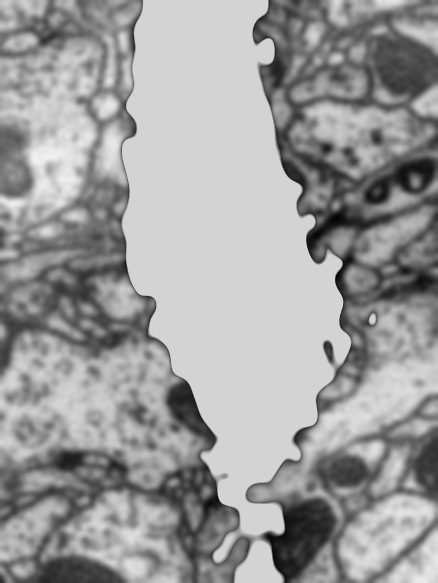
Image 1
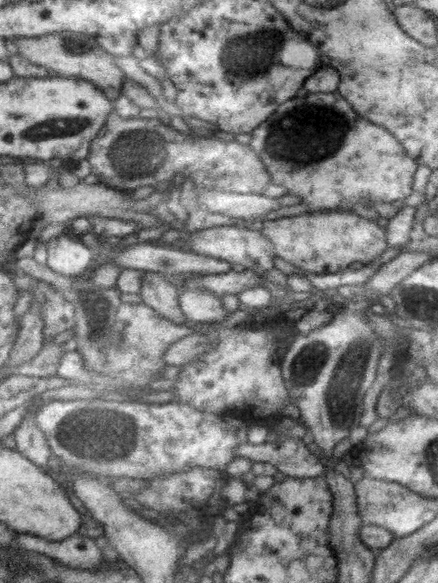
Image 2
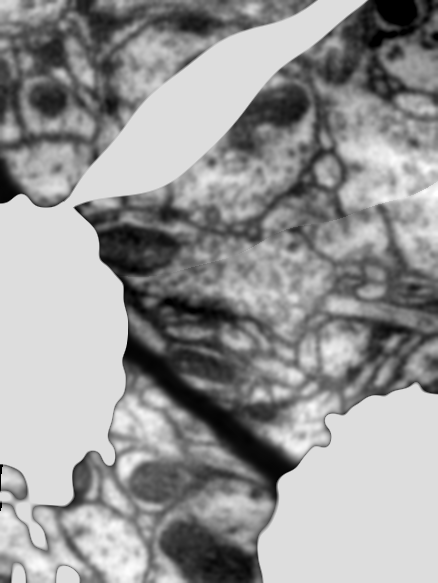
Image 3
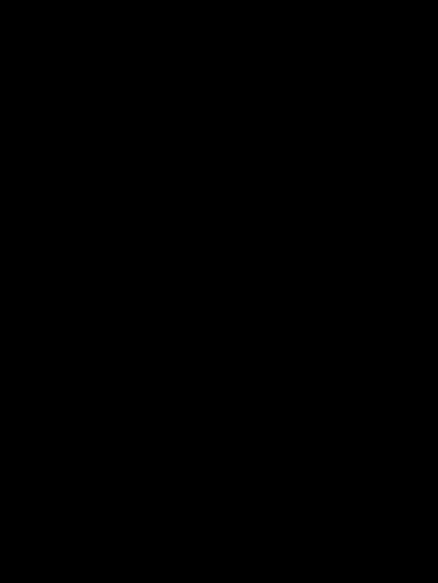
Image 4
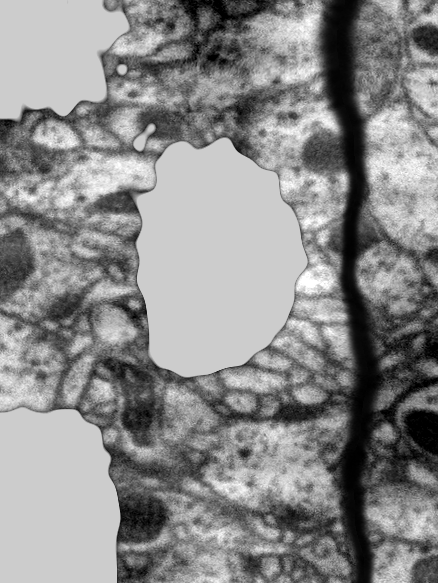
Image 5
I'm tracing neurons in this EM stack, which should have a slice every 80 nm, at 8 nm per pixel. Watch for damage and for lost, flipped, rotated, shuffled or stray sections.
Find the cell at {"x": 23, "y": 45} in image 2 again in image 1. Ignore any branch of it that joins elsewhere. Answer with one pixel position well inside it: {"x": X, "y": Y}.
{"x": 352, "y": 83}

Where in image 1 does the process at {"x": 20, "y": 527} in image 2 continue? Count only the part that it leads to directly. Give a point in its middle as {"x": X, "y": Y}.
{"x": 370, "y": 544}

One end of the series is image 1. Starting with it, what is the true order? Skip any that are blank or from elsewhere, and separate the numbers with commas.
1, 3, 5, 2

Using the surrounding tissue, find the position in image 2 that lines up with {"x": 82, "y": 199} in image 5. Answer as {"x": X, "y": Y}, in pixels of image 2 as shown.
{"x": 24, "y": 128}

